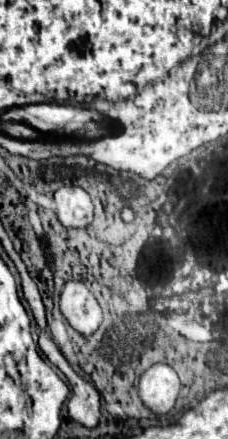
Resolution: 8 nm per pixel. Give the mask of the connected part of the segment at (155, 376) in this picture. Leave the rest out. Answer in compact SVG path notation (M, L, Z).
M154 364L148 368L138 382L138 394L146 408L154 414L166 414L174 408L180 392L180 380L168 364Z

